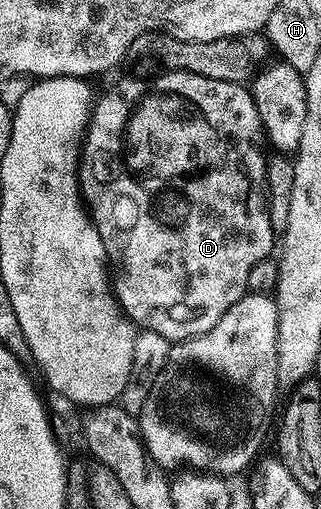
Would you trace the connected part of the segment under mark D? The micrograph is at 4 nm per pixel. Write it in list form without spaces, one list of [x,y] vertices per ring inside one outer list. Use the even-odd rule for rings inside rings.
[[[164,71],[144,91],[136,79],[124,79],[112,87],[104,96],[95,100],[92,118],[86,138],[82,144],[80,161],[80,193],[92,217],[92,224],[102,237],[102,245],[108,254],[110,282],[116,299],[125,315],[137,328],[162,333],[169,341],[193,339],[218,325],[235,308],[242,296],[249,294],[250,269],[258,261],[269,258],[274,251],[274,232],[270,225],[268,196],[264,182],[266,162],[266,136],[260,123],[258,109],[252,100],[251,90],[245,84],[230,81],[214,81],[214,77],[198,77],[198,73],[185,71]]]

